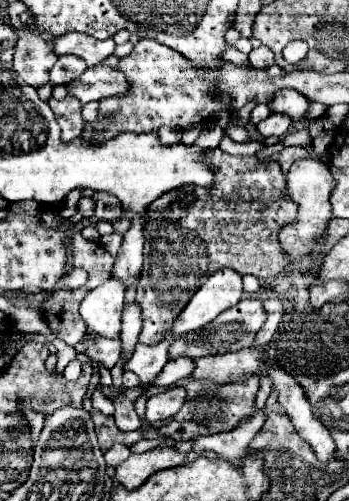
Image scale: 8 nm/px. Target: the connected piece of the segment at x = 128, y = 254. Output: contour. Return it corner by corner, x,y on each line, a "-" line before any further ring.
136,215
132,219
130,231
124,235
124,243
118,251
116,263
112,267
112,277
122,281
124,289
130,289
134,285
134,279
142,271
142,249
144,249
144,237
142,237
142,215

